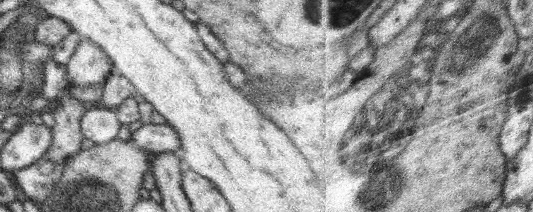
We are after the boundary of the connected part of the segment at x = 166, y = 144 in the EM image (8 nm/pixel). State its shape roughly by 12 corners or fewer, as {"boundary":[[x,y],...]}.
{"boundary":[[143,124],[133,143],[155,153],[180,153],[169,124]]}

